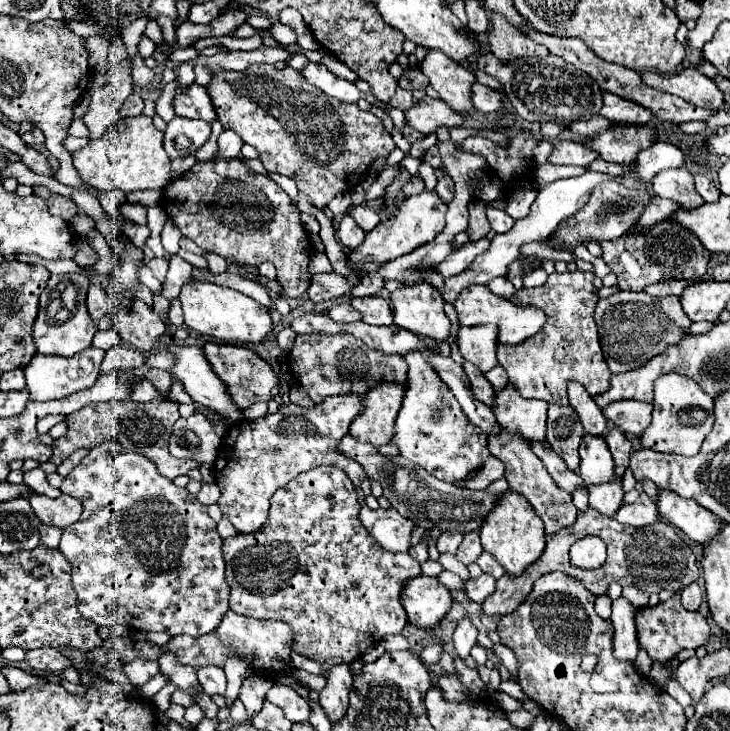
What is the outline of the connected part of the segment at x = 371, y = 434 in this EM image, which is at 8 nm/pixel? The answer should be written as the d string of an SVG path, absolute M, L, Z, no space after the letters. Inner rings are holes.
M378 384L362 396L362 414L350 424L350 436L382 446L394 434L394 420L404 396L402 384Z

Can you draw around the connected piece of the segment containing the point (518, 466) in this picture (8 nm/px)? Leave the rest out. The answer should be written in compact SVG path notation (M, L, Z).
M502 428L498 434L488 436L488 448L490 448L492 456L496 456L498 460L504 462L504 466L506 466L504 476L510 484L510 490L516 490L522 496L526 496L528 502L532 504L532 508L536 510L536 514L542 518L546 534L558 532L558 528L564 528L566 524L574 524L578 508L572 502L572 494L562 490L554 482L554 478L548 474L542 460L532 452L530 442L526 442L524 436L520 436L518 432L508 432L506 428Z

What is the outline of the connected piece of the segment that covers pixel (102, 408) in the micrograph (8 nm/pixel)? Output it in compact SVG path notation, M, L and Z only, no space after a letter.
M154 398L150 402L138 404L138 402L130 402L130 400L120 400L120 402L96 402L96 404L88 404L78 412L72 412L66 416L66 424L68 424L68 432L54 440L52 444L52 464L62 464L74 450L78 448L86 448L92 450L94 446L106 442L106 440L118 440L126 450L130 452L140 452L142 456L146 456L148 460L154 462L154 466L158 468L158 472L164 478L174 480L180 474L186 474L190 468L198 468L198 464L194 464L194 460L178 460L168 452L168 438L170 438L170 428L172 424L180 418L178 414L178 404L168 400L168 398Z

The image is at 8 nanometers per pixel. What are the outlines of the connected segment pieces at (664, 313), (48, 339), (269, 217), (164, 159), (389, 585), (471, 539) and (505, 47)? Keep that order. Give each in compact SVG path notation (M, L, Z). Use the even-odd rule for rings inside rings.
M618 292L602 298L596 304L594 318L600 332L600 346L612 374L644 366L654 356L666 352L668 346L678 344L692 326L692 320L682 310L680 296L656 298L646 292Z
M84 272L72 274L54 274L50 276L42 296L40 310L34 322L34 346L36 354L42 356L74 356L86 350L92 344L92 336L96 334L96 326L86 310L86 294L90 288L90 280Z
M242 160L194 164L192 170L164 188L162 206L180 232L202 250L218 252L224 258L250 266L258 266L264 260L272 262L278 270L278 282L290 298L300 298L310 288L308 264L314 248L310 234L300 222L300 210L276 182L248 170Z
M140 114L136 118L118 118L98 140L90 140L82 150L72 154L74 166L84 184L100 190L162 190L168 182L170 158L162 148L162 132L152 124L152 118Z
M318 466L312 468L308 472L302 472L300 476L296 476L290 484L286 484L284 488L276 490L276 494L272 496L272 506L270 506L270 516L268 516L268 524L266 528L260 528L258 532L252 534L238 534L232 538L224 540L224 560L226 560L226 582L230 584L232 596L230 596L230 610L234 610L236 614L244 614L244 616L252 616L252 618L272 618L272 620L282 620L288 624L294 624L294 632L298 632L298 640L294 644L294 652L308 656L310 660L318 662L324 666L324 676L332 670L332 666L336 664L352 664L354 660L358 660L374 642L378 644L384 636L388 634L400 634L402 628L406 626L408 618L406 612L400 604L400 590L404 586L406 580L422 574L420 572L420 564L406 552L388 552L382 546L378 546L378 542L368 534L368 530L364 528L364 524L360 522L358 514L360 514L360 502L356 496L356 490L350 482L350 478L346 476L346 472L342 468L336 466Z
M478 530L474 532L466 532L464 534L464 540L462 544L458 546L458 552L456 552L456 558L462 562L462 564L472 564L478 560L478 556L482 554L482 544L480 544L480 536L478 536Z
M490 14L490 52L500 60L514 60L522 56L546 56L548 48L530 40L520 30L516 30L504 16Z

